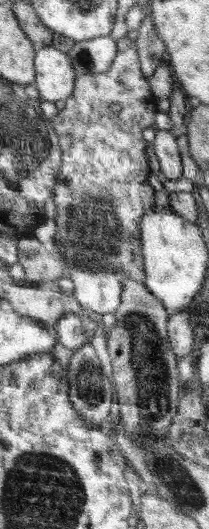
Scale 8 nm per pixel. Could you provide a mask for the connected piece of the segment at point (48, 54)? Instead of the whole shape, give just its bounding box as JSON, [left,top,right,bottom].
[36,46,76,102]

